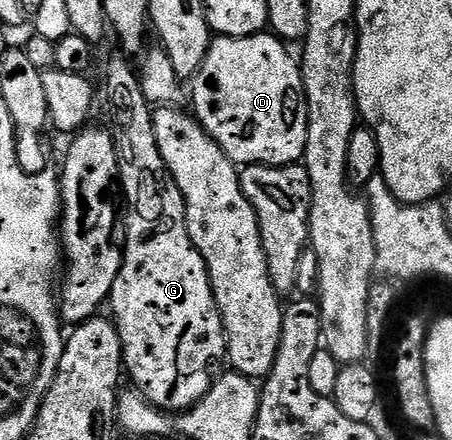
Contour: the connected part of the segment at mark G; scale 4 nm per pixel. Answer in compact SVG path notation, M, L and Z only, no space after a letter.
M118 51L111 57L111 62L107 65L107 101L111 104L111 109L115 112L115 126L110 126L109 132L115 138L115 150L119 160L119 179L121 193L127 196L127 241L123 245L123 266L117 275L117 283L113 283L113 291L109 298L109 309L111 305L110 316L115 322L121 347L123 348L123 363L126 376L131 376L130 384L142 393L143 398L151 405L156 405L172 415L183 412L184 409L192 409L194 405L209 391L213 380L211 373L211 364L220 356L221 358L227 352L227 337L223 334L223 316L219 314L219 308L215 302L215 296L211 290L211 277L207 274L207 264L205 259L197 251L193 239L187 230L187 208L185 199L173 179L173 175L167 169L165 159L161 159L161 147L157 147L157 135L153 131L153 119L155 114L151 102L145 99L145 91L141 91L139 82L139 73L130 65L128 54Z

